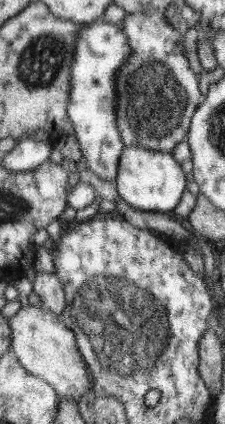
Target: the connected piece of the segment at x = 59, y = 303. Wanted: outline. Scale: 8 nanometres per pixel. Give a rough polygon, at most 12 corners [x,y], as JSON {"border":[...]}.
{"border":[[38,272],[33,292],[42,307],[58,316],[65,288],[57,274]]}

